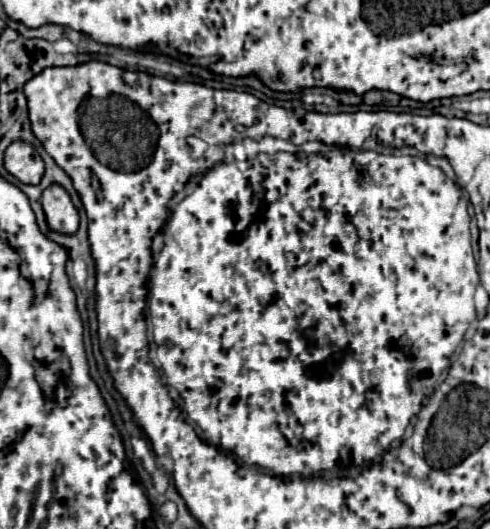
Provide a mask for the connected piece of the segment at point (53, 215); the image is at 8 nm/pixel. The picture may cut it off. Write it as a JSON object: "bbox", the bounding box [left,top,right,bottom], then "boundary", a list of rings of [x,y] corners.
{"bbox":[41,185,79,235],"boundary":[[[51,185],[43,191],[41,197],[45,219],[51,231],[73,235],[79,227],[79,213],[71,203],[71,197],[59,185]]]}

